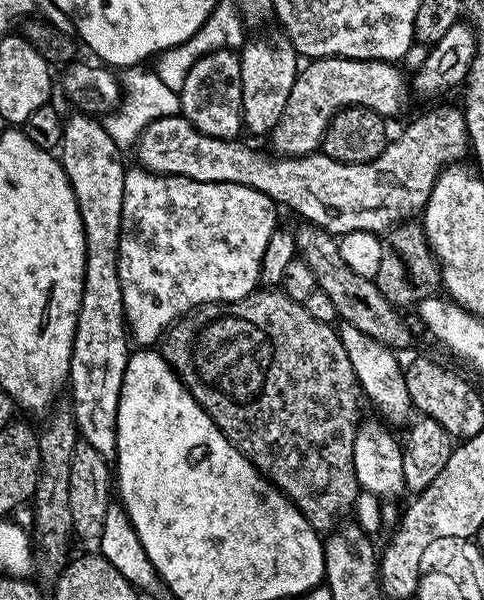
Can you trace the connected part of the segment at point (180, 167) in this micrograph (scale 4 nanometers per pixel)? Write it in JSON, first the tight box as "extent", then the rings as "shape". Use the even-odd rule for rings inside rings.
{"extent":[136,108,468,237],"shape":[[[442,108],[439,112],[428,112],[424,116],[418,116],[406,129],[402,132],[402,137],[398,141],[387,143],[386,149],[374,160],[369,160],[367,164],[345,164],[344,162],[336,162],[332,158],[325,156],[320,150],[312,152],[308,156],[284,156],[275,158],[273,155],[265,156],[262,152],[257,152],[254,148],[249,148],[246,144],[238,144],[237,139],[222,139],[220,137],[210,137],[208,134],[201,133],[196,126],[192,125],[181,114],[175,116],[158,118],[152,122],[138,136],[136,141],[136,149],[138,148],[137,163],[143,168],[147,168],[150,172],[155,172],[161,176],[183,176],[184,178],[192,178],[196,182],[204,182],[205,184],[239,184],[240,186],[248,186],[252,190],[260,190],[260,194],[264,194],[269,200],[273,200],[275,205],[291,208],[294,212],[299,212],[301,218],[307,224],[315,224],[317,228],[322,228],[326,232],[333,234],[335,237],[342,237],[352,231],[366,231],[375,234],[385,233],[396,224],[409,221],[411,218],[417,217],[423,211],[430,197],[430,191],[434,189],[434,183],[438,181],[438,176],[448,164],[452,164],[463,159],[462,156],[468,152],[468,137],[466,134],[466,117],[461,111],[458,112],[454,108]]]}

